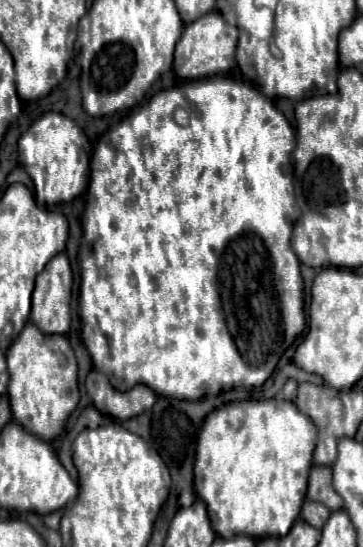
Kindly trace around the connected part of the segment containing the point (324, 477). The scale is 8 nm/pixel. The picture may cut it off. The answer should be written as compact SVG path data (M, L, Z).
M315 465L311 469L309 475L309 491L307 491L307 499L323 503L325 507L329 507L331 511L339 511L343 509L343 501L337 495L337 491L331 485L331 467L325 465Z

